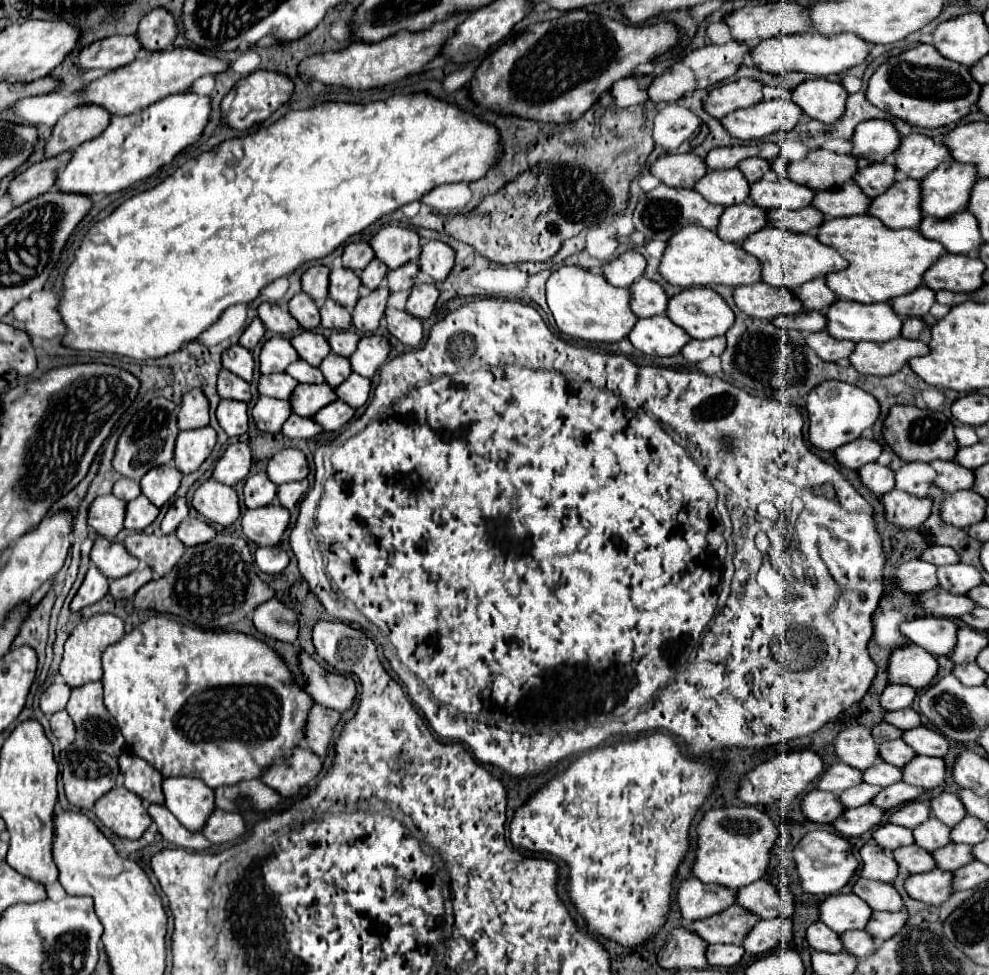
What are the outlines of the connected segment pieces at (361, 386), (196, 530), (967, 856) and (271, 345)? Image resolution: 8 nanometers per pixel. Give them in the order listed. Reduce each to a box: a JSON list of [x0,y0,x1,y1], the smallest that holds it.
[[335,373,371,407],[177,517,217,545],[933,843,973,871],[259,337,299,373]]

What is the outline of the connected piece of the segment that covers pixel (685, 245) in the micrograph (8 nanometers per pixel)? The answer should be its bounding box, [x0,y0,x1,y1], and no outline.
[659,225,761,289]

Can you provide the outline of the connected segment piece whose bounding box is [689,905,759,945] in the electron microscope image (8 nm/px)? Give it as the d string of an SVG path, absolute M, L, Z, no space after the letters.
M733 905L717 915L711 915L709 919L701 919L699 923L693 923L689 929L697 931L707 943L735 943L741 945L743 939L753 929L753 923L757 923L759 917L751 911L743 909L741 905Z

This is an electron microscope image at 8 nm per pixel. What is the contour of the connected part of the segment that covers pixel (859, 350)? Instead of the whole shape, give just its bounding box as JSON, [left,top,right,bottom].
[851,337,929,375]

